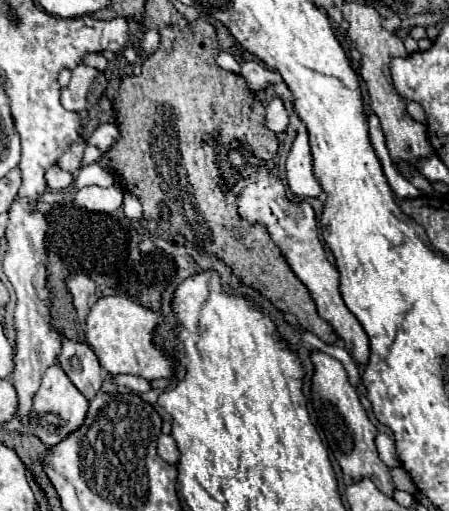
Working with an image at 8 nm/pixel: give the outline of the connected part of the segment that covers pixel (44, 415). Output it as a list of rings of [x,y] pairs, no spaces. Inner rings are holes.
[[[53,364],[47,368],[47,372],[43,376],[37,396],[33,396],[33,412],[29,414],[29,428],[45,446],[55,446],[69,432],[73,432],[75,428],[79,428],[83,424],[87,406],[89,406],[87,398],[73,386],[73,382],[67,378],[63,368],[59,364]]]

